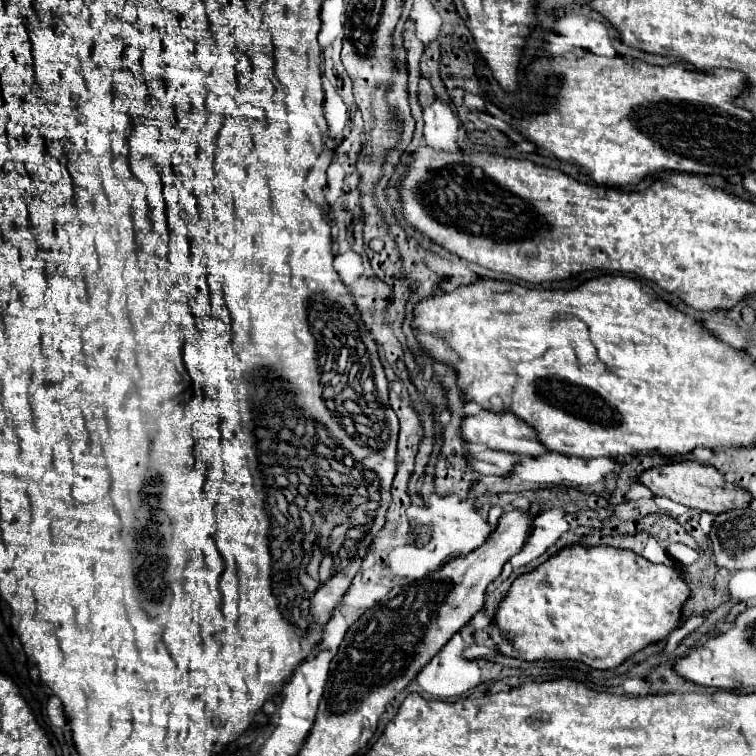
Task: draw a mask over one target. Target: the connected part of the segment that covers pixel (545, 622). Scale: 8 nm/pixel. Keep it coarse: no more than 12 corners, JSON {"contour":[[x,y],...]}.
{"contour":[[561,549],[495,623],[525,661],[615,669],[681,625],[679,571]]}

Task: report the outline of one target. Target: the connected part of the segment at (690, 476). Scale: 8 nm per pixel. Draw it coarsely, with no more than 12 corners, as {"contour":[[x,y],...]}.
{"contour":[[709,465],[641,473],[655,495],[691,509],[743,509],[751,493]]}

